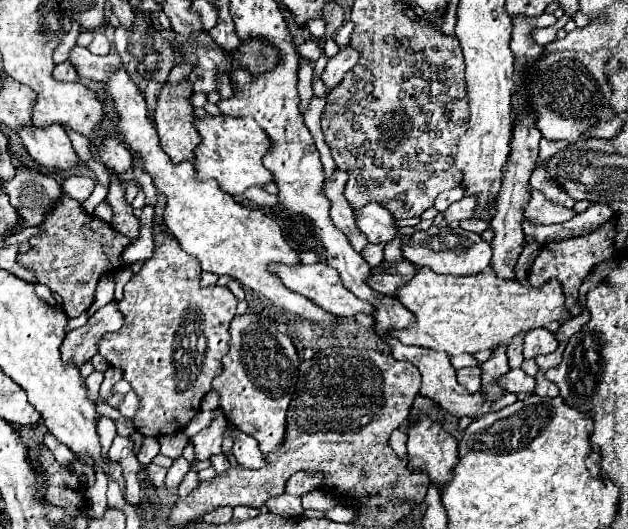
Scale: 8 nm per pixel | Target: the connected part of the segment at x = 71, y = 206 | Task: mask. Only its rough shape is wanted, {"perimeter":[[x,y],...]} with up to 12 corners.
{"perimeter":[[70,196],[18,264],[74,318],[128,238]]}

